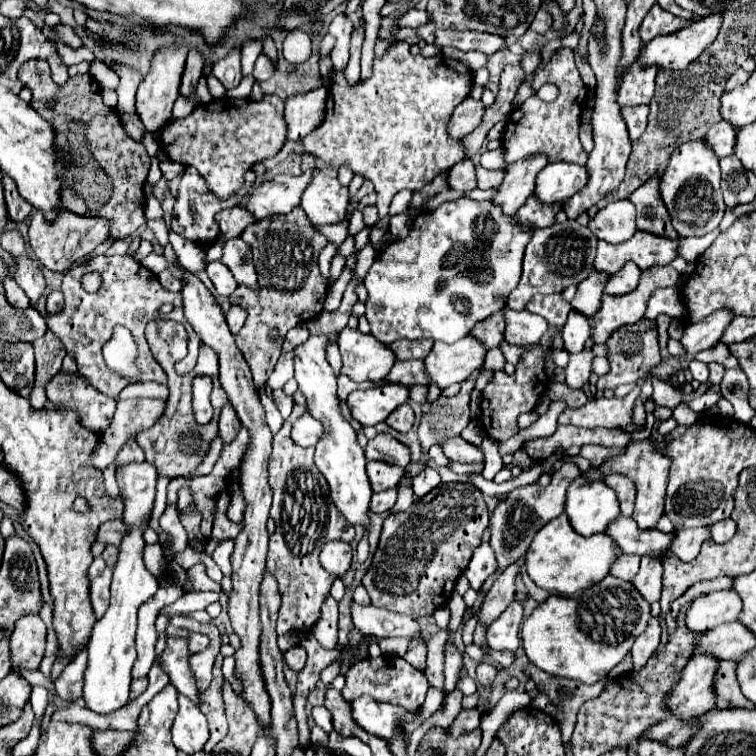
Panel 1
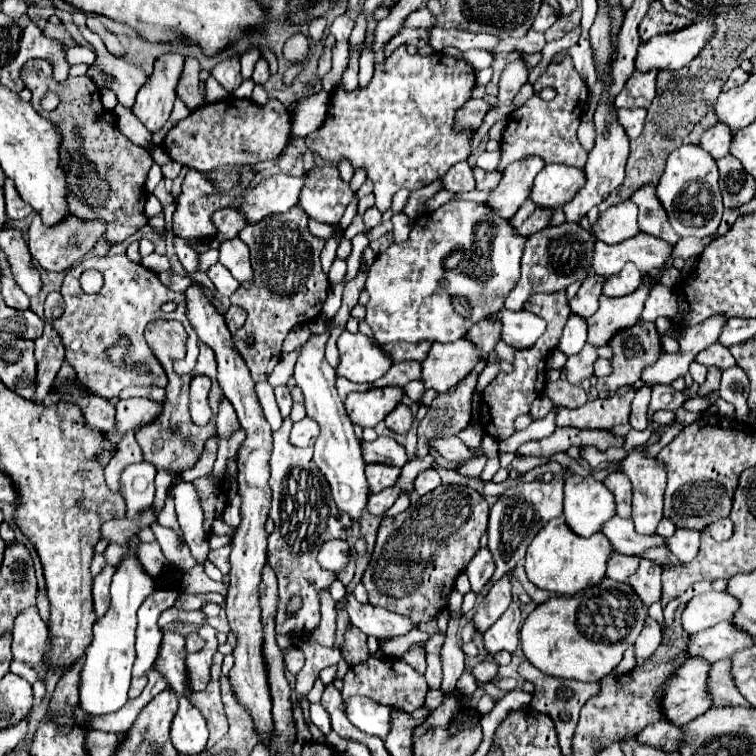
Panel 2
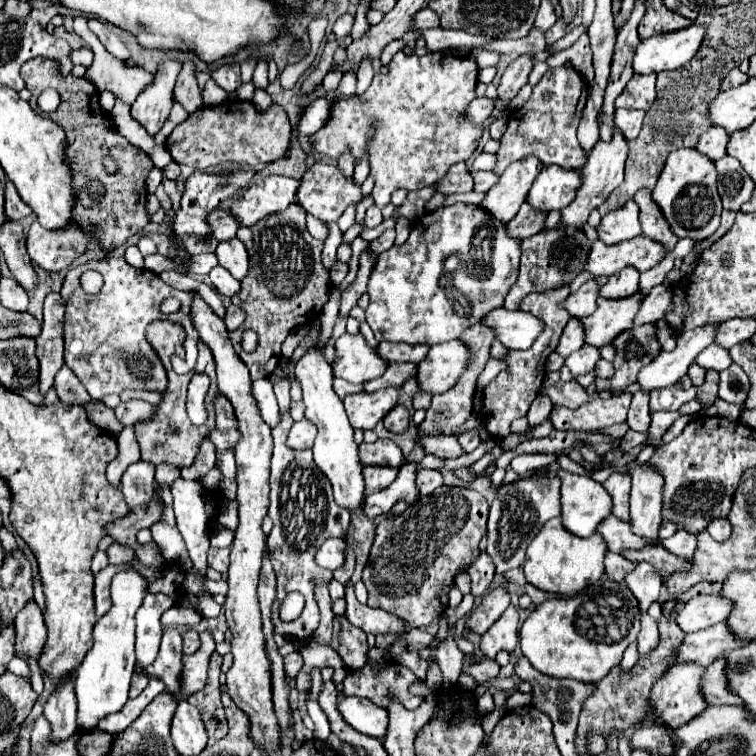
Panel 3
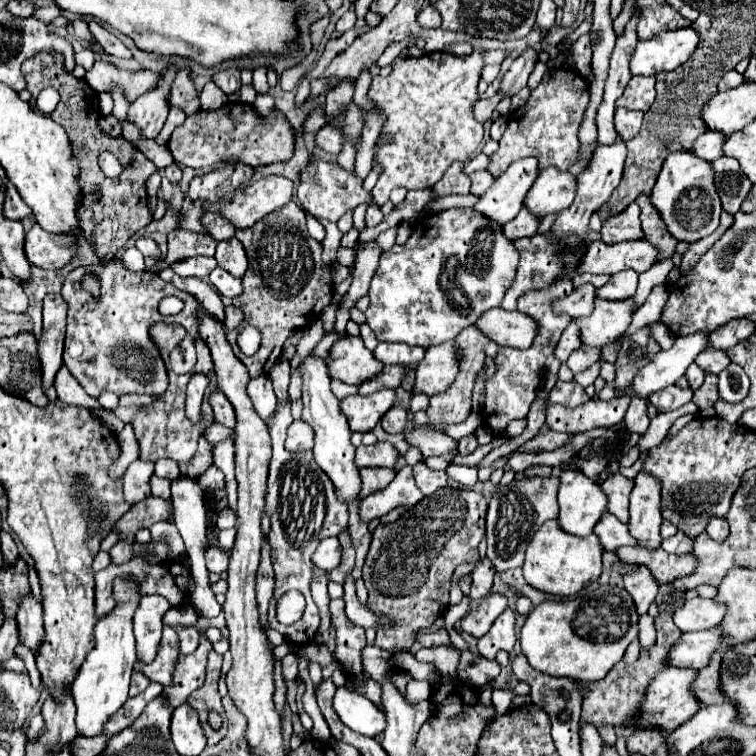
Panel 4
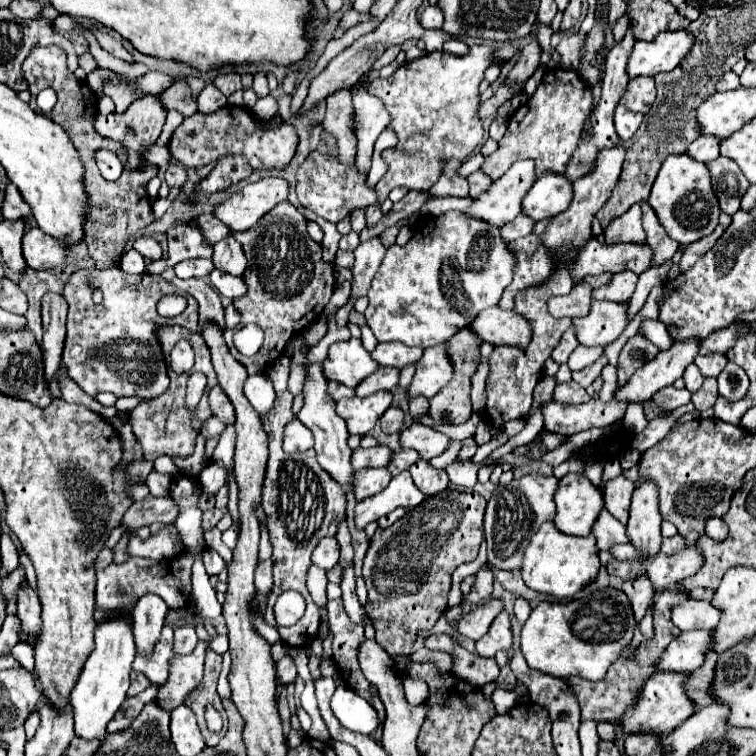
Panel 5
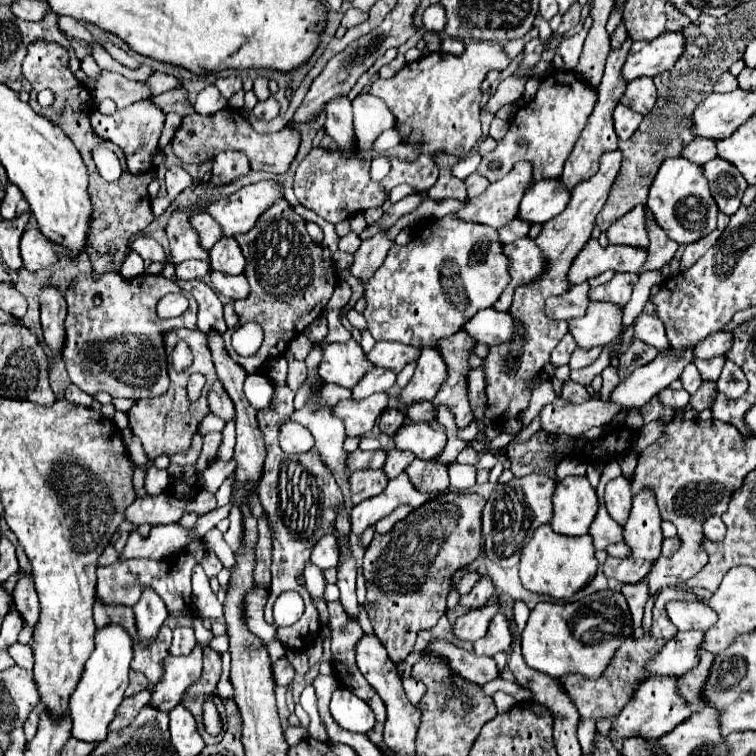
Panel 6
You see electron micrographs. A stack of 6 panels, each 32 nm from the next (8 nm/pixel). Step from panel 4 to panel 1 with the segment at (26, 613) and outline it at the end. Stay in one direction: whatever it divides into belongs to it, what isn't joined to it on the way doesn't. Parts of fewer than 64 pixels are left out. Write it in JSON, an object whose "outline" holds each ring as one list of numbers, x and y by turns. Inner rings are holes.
{"outline":[[26,614,18,618,14,632,10,636,12,664,36,670,42,662,46,648,46,624,36,614]]}

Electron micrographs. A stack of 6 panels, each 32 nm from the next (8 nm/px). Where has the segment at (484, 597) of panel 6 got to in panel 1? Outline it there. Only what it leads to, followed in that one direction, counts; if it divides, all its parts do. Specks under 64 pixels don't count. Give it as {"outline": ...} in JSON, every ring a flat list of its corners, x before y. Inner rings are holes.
{"outline":[[484,542,484,544,480,544,478,550,474,552,474,558,470,560,470,564,468,564,468,568,466,568,464,574,466,574,466,578,470,580,470,586,472,586,476,592,480,592,484,580,486,580,494,570,496,570,496,566,494,566,494,552,490,550,490,544]]}

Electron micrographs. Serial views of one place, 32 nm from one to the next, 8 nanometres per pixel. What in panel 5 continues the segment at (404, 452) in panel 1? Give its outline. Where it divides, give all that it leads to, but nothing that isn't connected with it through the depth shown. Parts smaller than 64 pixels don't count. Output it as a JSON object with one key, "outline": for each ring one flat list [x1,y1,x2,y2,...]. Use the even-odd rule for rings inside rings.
{"outline":[[376,446,376,448,356,448,352,452,352,468,360,470,360,468,384,468,390,462,390,448,386,446]]}

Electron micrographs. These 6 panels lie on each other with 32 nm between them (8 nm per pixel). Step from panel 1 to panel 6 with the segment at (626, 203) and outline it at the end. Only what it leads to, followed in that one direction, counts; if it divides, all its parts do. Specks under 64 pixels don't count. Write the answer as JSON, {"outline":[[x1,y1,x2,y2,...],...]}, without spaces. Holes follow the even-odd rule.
{"outline":[[636,206,626,214,626,218,620,218,610,226,608,232,610,244,622,244,622,246,634,246,634,248,648,248,648,232,646,232,646,208]]}

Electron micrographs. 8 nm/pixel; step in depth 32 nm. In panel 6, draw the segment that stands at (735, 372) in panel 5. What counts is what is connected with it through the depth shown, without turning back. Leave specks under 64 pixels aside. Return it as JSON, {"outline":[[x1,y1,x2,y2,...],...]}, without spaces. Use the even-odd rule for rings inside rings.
{"outline":[[726,360,724,370,716,384,718,384,718,392,726,394,728,398,740,398,748,388,748,380,746,380,744,372,730,360]]}

